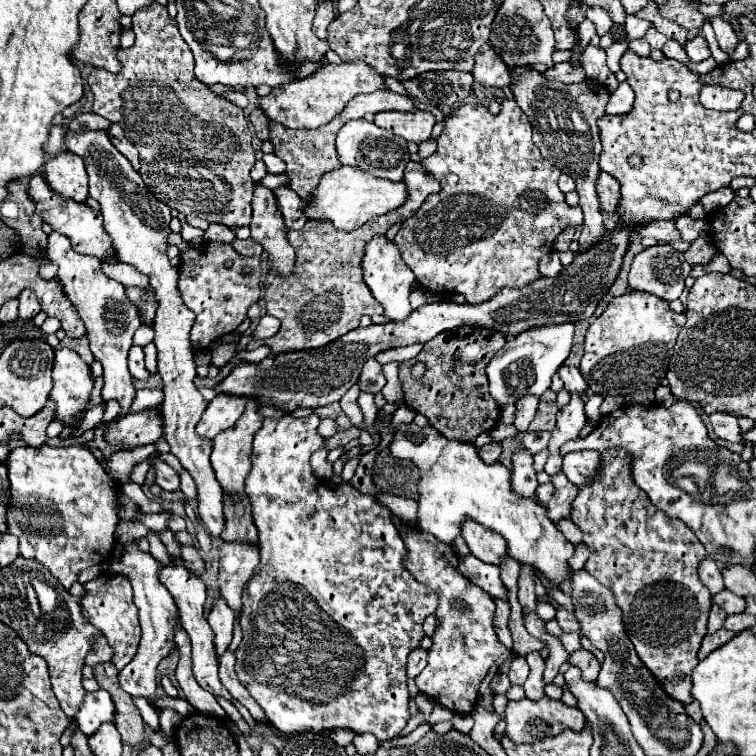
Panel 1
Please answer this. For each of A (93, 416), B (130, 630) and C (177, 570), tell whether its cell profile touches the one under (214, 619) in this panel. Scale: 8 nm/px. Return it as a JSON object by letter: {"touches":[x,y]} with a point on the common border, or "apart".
{"A":"apart","B":"apart","C":{"touches":[213,635]}}

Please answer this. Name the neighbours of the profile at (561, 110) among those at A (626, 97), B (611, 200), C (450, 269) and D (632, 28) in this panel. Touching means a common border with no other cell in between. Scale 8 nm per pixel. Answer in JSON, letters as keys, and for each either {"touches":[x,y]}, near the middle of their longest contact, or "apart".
{"A":{"touches":[607,102]},"B":{"touches":[597,192]},"C":{"touches":[531,134]},"D":"apart"}

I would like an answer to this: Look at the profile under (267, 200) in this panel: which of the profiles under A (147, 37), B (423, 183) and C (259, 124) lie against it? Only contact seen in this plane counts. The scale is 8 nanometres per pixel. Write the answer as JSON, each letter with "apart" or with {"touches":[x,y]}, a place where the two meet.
{"A":{"touches":[251,204]},"B":{"touches":[294,261]},"C":"apart"}

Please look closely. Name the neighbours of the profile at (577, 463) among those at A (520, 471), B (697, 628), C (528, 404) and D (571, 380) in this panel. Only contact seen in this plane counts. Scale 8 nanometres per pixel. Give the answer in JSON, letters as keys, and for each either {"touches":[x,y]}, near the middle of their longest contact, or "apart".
{"A":"apart","B":{"touches":[596,473]},"C":"apart","D":"apart"}

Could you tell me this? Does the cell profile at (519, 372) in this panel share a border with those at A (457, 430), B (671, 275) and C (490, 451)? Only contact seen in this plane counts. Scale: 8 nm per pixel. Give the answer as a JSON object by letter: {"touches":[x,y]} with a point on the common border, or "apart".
{"A":{"touches":[487,376]},"B":"apart","C":"apart"}

